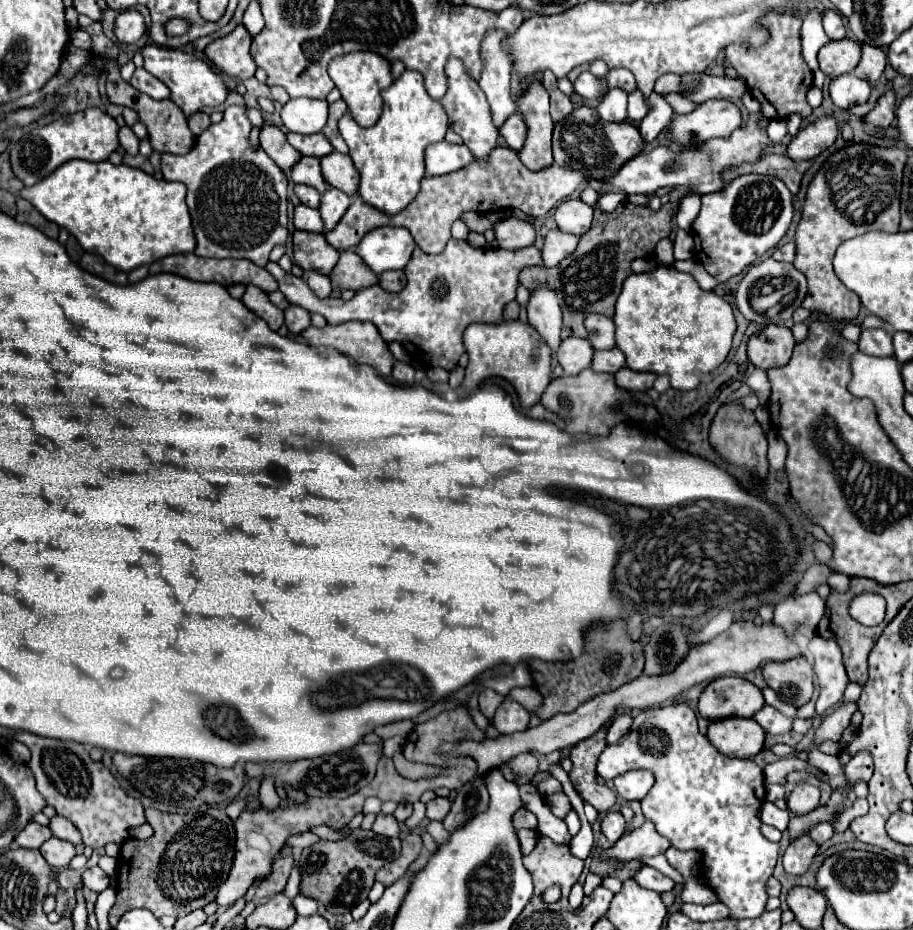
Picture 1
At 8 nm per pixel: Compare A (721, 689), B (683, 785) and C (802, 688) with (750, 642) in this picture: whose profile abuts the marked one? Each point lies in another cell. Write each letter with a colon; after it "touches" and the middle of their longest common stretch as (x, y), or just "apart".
A: touches (729, 674)
B: touches (654, 706)
C: touches (782, 660)

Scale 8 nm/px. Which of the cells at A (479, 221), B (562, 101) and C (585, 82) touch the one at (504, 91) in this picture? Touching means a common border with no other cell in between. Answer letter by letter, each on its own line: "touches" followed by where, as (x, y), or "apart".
A: apart
B: apart
C: apart

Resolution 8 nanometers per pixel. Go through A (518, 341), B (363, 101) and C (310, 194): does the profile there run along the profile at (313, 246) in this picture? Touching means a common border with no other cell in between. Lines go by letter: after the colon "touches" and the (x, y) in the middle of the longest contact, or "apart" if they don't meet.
A: apart
B: apart
C: apart

